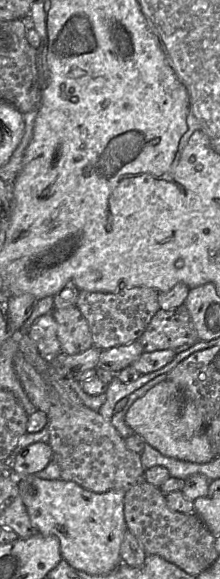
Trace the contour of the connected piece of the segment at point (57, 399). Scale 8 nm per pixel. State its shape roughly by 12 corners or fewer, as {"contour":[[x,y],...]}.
{"contour":[[46,381],[61,479],[127,492],[144,479],[111,421]]}

